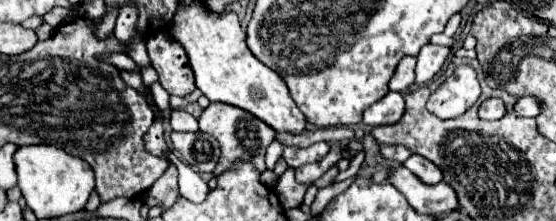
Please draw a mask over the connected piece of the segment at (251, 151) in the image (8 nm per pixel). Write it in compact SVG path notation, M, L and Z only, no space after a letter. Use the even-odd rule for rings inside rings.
M212 102L208 108L204 108L202 116L198 118L198 124L200 124L202 132L212 134L220 142L222 158L218 160L218 164L214 168L214 176L220 176L236 160L250 160L260 172L266 170L264 152L266 152L268 144L276 138L274 128L270 128L268 124L262 124L262 120L258 120L256 116L250 116L250 112L242 112L242 108L234 108L234 106L218 104L218 102Z

